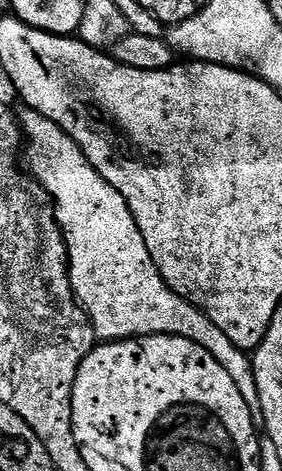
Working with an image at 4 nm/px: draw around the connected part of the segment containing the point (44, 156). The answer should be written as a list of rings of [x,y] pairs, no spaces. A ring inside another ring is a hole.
[[[22,110],[19,115],[19,122],[23,132],[23,139],[27,146],[24,148],[24,158],[29,158],[28,174],[40,183],[41,188],[46,191],[53,199],[53,207],[57,210],[57,223],[61,226],[61,231],[65,234],[65,248],[69,250],[69,280],[73,286],[73,293],[78,303],[85,308],[85,313],[89,317],[90,323],[93,325],[94,336],[101,341],[116,341],[119,339],[138,339],[140,335],[174,335],[175,337],[183,337],[187,341],[195,341],[195,345],[203,345],[203,349],[207,349],[207,353],[211,353],[211,357],[215,357],[215,361],[219,361],[219,365],[223,365],[223,369],[227,369],[227,373],[231,373],[231,381],[235,381],[243,401],[247,401],[247,410],[251,412],[251,425],[255,425],[258,433],[264,432],[265,418],[263,417],[263,405],[259,402],[259,385],[255,385],[255,373],[253,372],[253,360],[244,351],[240,351],[235,344],[227,338],[227,333],[223,333],[223,329],[219,329],[219,325],[215,325],[215,321],[211,321],[198,307],[192,307],[187,300],[179,297],[168,287],[163,281],[163,277],[159,273],[159,269],[155,265],[155,261],[151,261],[151,253],[147,253],[147,241],[143,241],[143,233],[139,233],[139,225],[135,225],[135,217],[131,213],[131,209],[127,205],[127,201],[123,201],[123,197],[113,186],[100,175],[91,165],[91,161],[87,161],[87,157],[83,153],[83,149],[79,149],[79,145],[70,135],[63,129],[59,129],[59,125],[55,125],[55,121],[51,121],[47,117],[43,117],[38,111]]]

